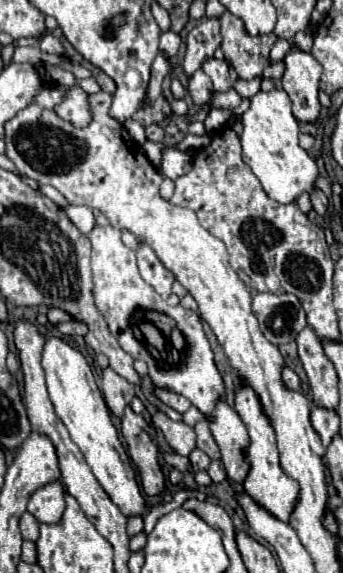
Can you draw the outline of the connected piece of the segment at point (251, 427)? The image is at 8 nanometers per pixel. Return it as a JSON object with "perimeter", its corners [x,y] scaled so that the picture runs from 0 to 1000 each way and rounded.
{"perimeter":[[[694,675],[688,679],[688,721],[700,724],[700,731],[723,745],[723,756],[729,756],[729,766],[735,766],[723,791],[717,791],[717,801],[729,808],[729,825],[723,825],[717,839],[706,843],[706,850],[717,853],[717,860],[729,860],[752,874],[752,881],[764,881],[770,888],[799,895],[799,902],[840,909],[840,902],[857,888],[857,878],[869,871],[869,843],[828,829],[816,805],[810,805],[799,749],[793,749],[781,728],[764,721],[758,700],[729,675]]]}

